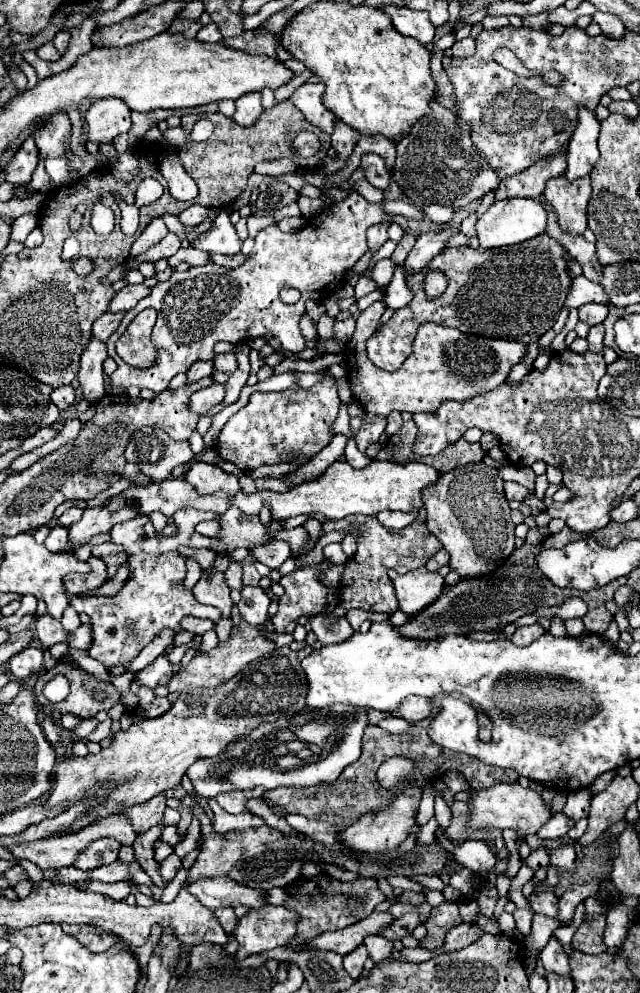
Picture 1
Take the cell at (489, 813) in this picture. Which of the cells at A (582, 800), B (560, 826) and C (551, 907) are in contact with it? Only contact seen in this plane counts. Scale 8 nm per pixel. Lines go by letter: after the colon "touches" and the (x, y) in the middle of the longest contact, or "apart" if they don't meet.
A: touches (564, 803)
B: touches (548, 820)
C: apart

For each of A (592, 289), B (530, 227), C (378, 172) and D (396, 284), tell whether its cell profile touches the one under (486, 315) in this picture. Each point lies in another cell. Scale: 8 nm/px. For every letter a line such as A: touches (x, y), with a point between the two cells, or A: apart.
A: touches (568, 292)
B: touches (511, 244)
C: apart
D: touches (409, 290)

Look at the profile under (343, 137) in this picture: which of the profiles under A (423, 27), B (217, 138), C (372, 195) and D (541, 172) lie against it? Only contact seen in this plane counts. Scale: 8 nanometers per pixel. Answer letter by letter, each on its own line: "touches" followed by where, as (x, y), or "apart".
A: apart
B: touches (330, 141)
C: apart
D: apart

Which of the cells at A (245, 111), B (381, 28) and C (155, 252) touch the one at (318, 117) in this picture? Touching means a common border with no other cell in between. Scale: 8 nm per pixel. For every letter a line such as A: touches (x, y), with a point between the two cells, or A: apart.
A: apart
B: touches (323, 103)
C: apart

